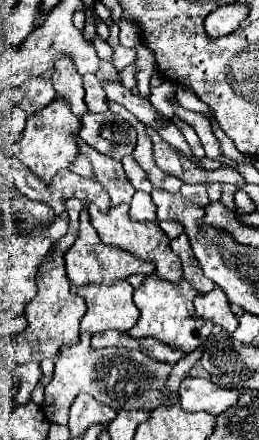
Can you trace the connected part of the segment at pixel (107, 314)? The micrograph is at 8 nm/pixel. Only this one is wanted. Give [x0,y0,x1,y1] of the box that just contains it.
[80,281,138,333]

